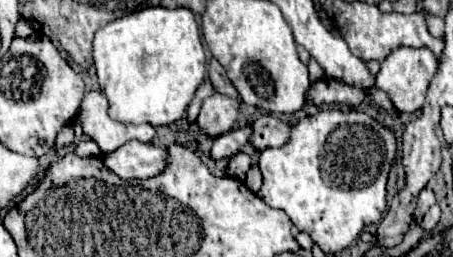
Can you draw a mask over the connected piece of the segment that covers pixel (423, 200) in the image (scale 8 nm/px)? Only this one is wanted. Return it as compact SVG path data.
M423 189L423 191L419 193L419 197L417 197L417 209L415 209L415 213L413 213L413 221L421 219L421 217L425 215L425 211L427 211L433 203L435 203L435 193L429 191L429 189Z

